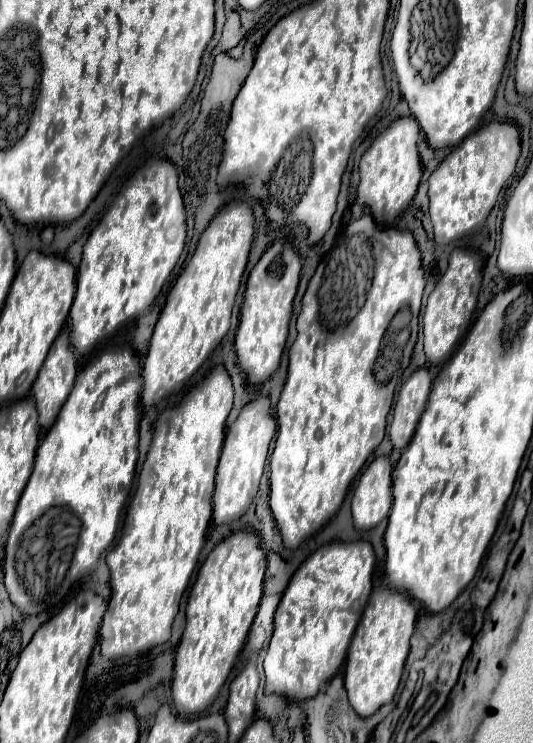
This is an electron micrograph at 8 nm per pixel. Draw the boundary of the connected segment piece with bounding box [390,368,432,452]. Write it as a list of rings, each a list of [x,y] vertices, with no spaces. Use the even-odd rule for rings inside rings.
[[[418,368],[400,388],[398,402],[394,408],[394,418],[390,424],[390,440],[394,450],[400,452],[412,438],[416,424],[424,412],[432,378],[426,368]]]

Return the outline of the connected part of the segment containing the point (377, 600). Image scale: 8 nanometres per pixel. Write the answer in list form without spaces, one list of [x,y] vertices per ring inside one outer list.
[[[376,588],[370,594],[368,606],[348,648],[344,670],[344,686],[348,692],[348,700],[362,718],[372,716],[380,706],[394,700],[410,650],[410,636],[414,632],[414,624],[416,606],[404,592],[392,588]]]

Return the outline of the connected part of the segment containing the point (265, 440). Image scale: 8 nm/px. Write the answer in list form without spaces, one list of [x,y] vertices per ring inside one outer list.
[[[258,398],[244,406],[238,420],[228,428],[222,446],[222,456],[216,472],[216,492],[214,492],[214,526],[222,526],[238,520],[252,504],[260,478],[264,474],[268,448],[276,432],[276,420],[270,416],[270,400]]]

